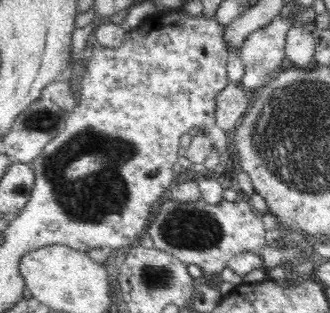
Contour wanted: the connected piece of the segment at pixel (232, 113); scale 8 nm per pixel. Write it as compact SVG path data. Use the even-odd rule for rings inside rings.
M230 82L223 91L217 93L215 122L221 129L234 133L234 130L240 125L241 119L247 114L248 97L249 93L235 82Z

